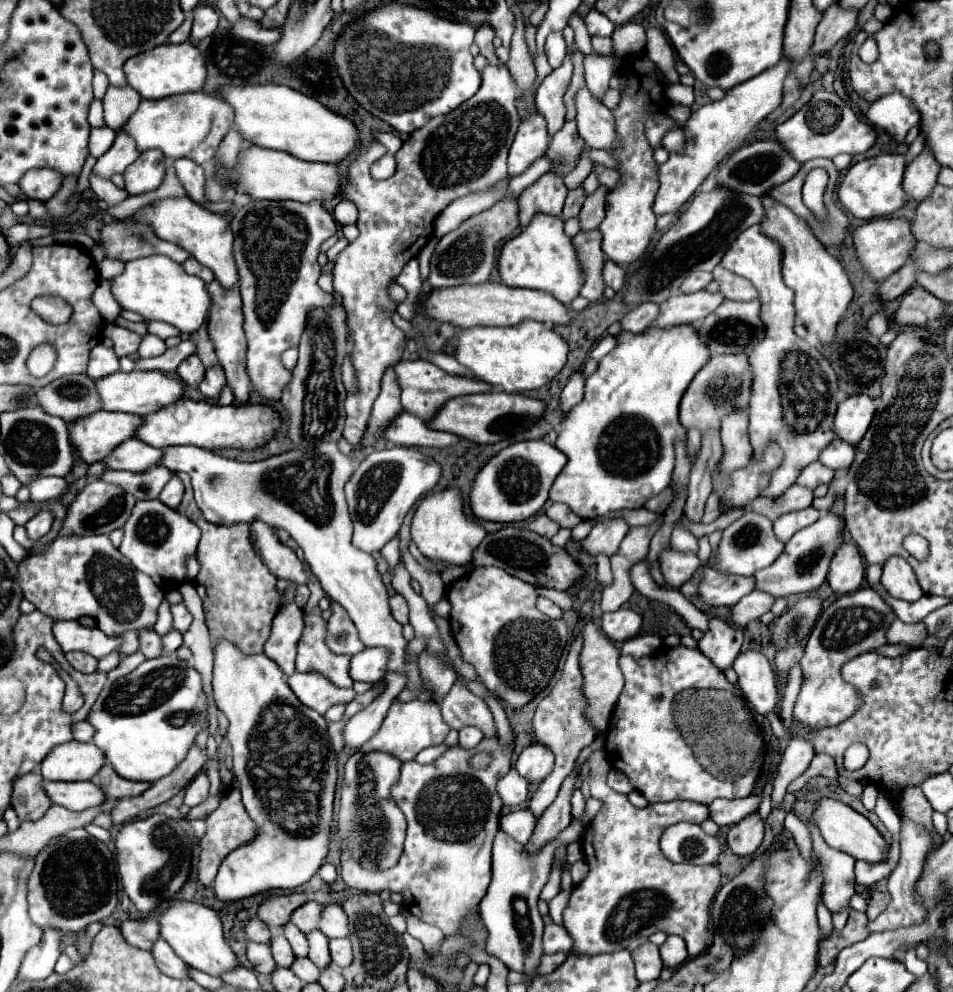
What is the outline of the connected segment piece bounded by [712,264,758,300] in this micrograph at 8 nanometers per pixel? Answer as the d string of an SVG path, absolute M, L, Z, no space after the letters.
M720 264L712 270L712 276L720 284L720 292L728 300L754 300L758 296L758 292L754 290L754 286L746 278L726 272Z

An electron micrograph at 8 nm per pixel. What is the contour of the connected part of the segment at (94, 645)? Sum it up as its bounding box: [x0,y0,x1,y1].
[54,622,138,658]

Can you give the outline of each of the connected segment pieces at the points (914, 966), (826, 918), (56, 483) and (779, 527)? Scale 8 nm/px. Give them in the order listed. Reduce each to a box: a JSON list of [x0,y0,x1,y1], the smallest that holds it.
[[904,948,928,976],[817,899,833,940],[26,476,68,502],[774,506,818,542]]

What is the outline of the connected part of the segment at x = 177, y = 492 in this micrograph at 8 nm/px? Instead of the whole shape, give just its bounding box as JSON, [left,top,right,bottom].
[158,474,184,508]

